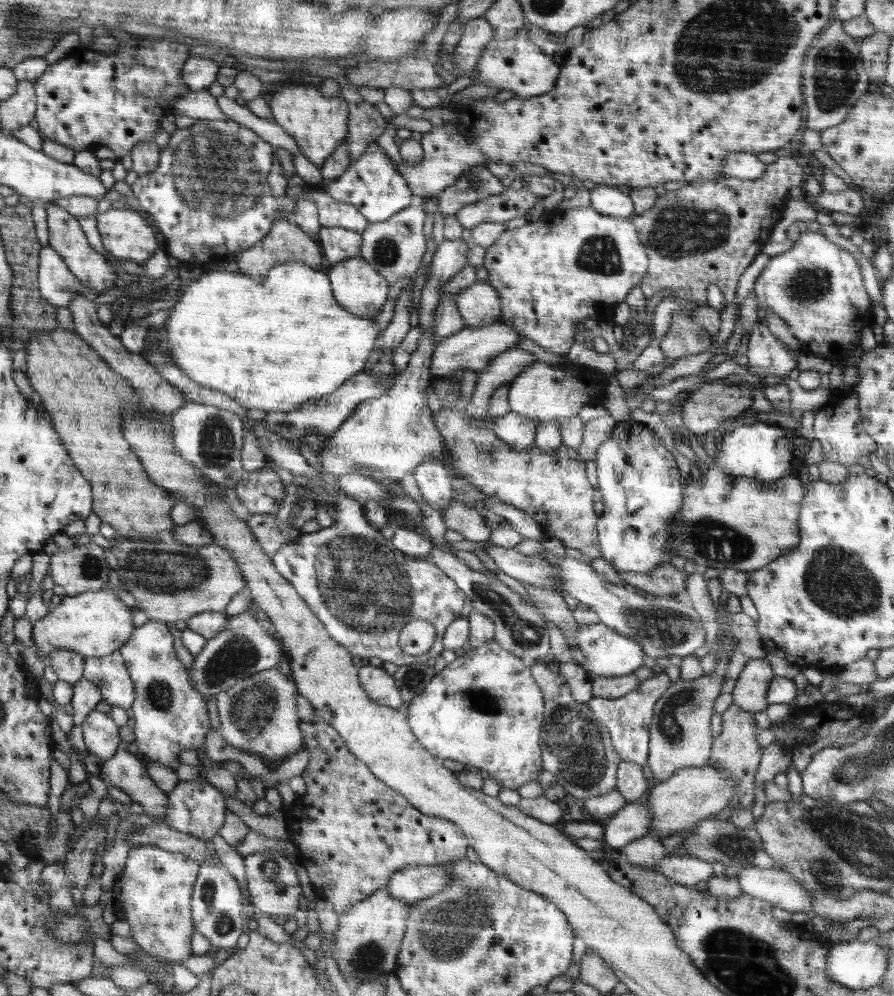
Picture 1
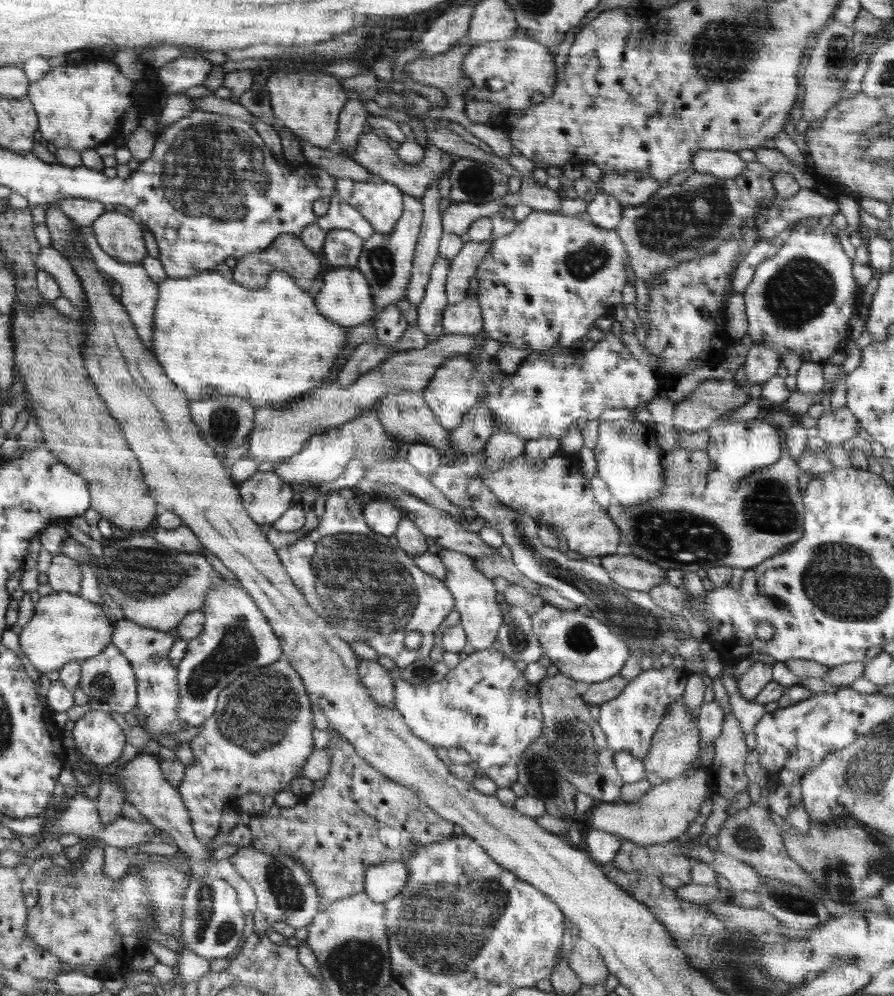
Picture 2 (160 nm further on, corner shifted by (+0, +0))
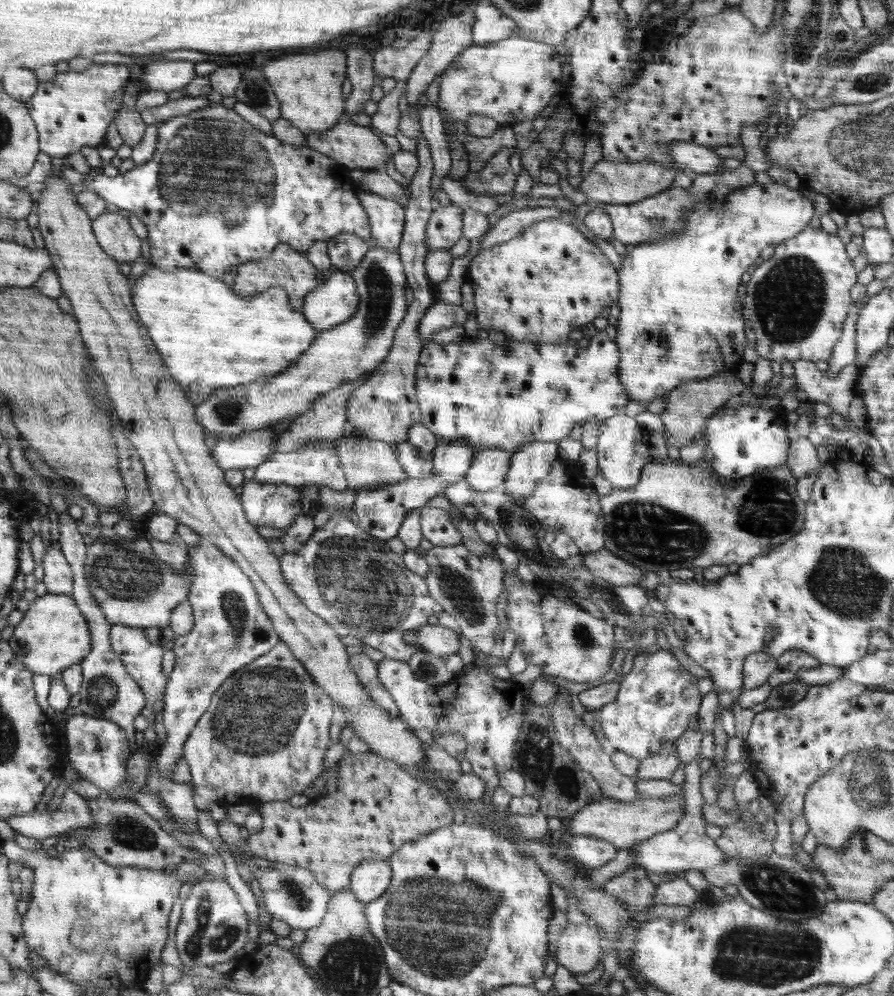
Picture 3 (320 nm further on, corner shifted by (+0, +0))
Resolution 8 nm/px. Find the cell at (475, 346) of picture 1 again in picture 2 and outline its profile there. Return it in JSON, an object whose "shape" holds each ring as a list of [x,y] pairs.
{"shape":[[[487,332],[444,334],[436,342],[430,342],[422,349],[408,349],[394,353],[377,368],[357,378],[348,388],[332,383],[328,387],[318,389],[311,397],[296,400],[295,404],[287,408],[257,407],[256,425],[248,437],[248,454],[254,457],[258,465],[263,462],[277,463],[294,456],[303,450],[305,442],[312,436],[356,419],[387,394],[396,394],[400,391],[421,393],[434,376],[435,370],[445,363],[447,358],[469,355],[472,347],[478,342],[482,348],[484,338],[489,338]]]}

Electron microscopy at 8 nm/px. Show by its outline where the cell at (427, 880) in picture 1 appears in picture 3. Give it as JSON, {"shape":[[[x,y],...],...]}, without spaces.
{"shape":[[[362,861],[352,874],[350,890],[365,904],[382,897],[393,880],[393,869],[386,861]]]}

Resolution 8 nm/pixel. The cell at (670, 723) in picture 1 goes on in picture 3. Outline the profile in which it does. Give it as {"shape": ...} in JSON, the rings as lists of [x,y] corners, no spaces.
{"shape":[[[669,742],[658,751],[658,754],[641,761],[634,777],[640,780],[669,779],[673,772],[682,766],[684,764],[678,759],[676,745],[674,742]]]}

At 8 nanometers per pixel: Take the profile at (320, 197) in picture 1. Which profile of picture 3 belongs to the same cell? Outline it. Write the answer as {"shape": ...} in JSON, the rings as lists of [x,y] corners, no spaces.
{"shape":[[[222,104],[210,105],[199,108],[182,116],[173,116],[158,127],[158,142],[152,158],[125,174],[118,174],[115,177],[107,177],[101,171],[84,174],[84,187],[82,190],[94,191],[101,196],[105,202],[112,203],[120,209],[129,210],[134,213],[146,227],[147,240],[150,245],[150,256],[154,267],[174,273],[178,269],[194,269],[213,275],[214,278],[222,279],[229,271],[230,266],[240,266],[245,262],[256,261],[269,256],[280,244],[292,246],[294,250],[308,254],[310,245],[321,240],[327,242],[332,237],[340,233],[352,233],[367,241],[372,239],[372,224],[369,223],[369,216],[365,207],[361,205],[361,200],[357,197],[358,186],[352,177],[341,176],[336,172],[338,163],[333,158],[328,158],[321,151],[317,151],[308,145],[294,146],[287,142],[282,142],[273,134],[266,134],[265,131],[253,127],[246,119],[243,119],[237,111],[224,107]]]}

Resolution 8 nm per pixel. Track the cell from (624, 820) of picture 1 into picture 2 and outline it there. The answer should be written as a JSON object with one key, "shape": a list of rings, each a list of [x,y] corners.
{"shape":[[[587,829],[584,832],[585,850],[589,858],[607,868],[623,843],[619,836],[602,830]]]}

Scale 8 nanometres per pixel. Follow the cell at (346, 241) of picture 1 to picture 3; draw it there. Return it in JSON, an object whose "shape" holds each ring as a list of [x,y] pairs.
{"shape":[[[346,232],[327,241],[333,267],[343,273],[350,273],[361,264],[365,254],[369,252],[370,245],[370,241]]]}

